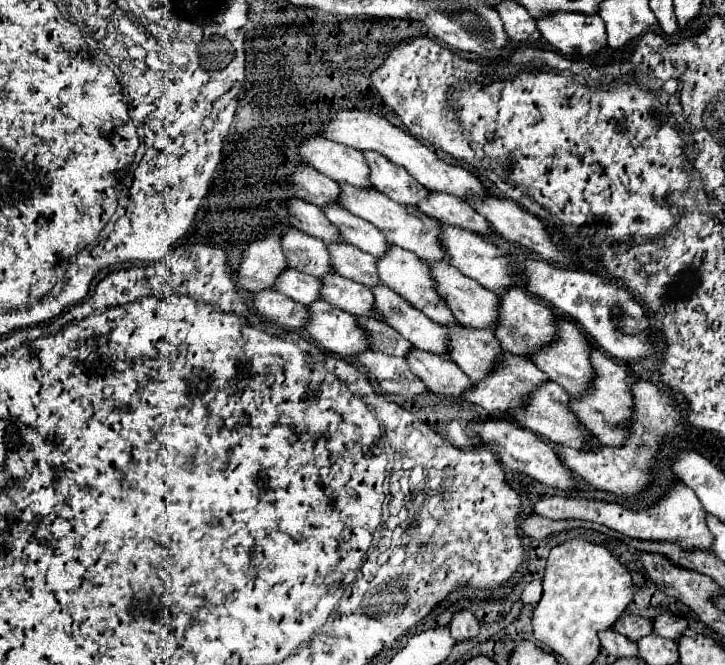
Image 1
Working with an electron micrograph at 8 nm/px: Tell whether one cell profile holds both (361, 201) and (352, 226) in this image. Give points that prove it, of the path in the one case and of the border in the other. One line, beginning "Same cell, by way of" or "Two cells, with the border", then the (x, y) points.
Two cells, with the border (338, 202), (347, 211), (353, 213), (353, 215), (369, 221), (371, 225), (380, 229), (390, 244)

